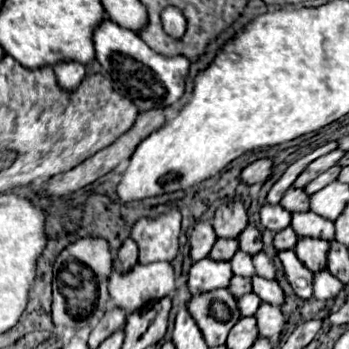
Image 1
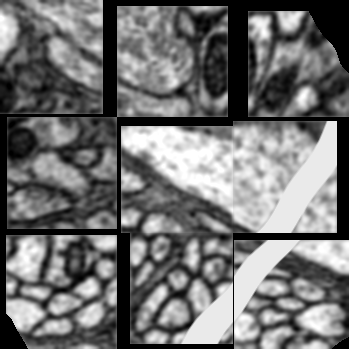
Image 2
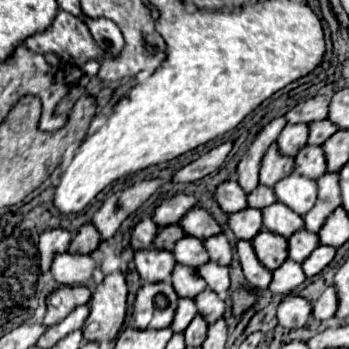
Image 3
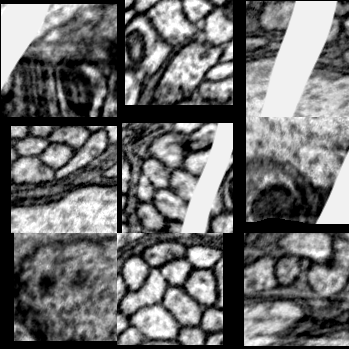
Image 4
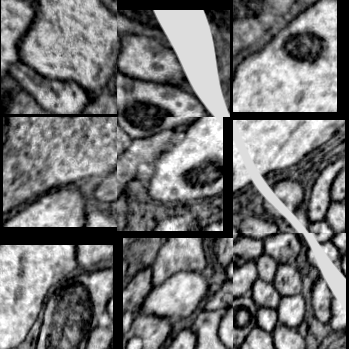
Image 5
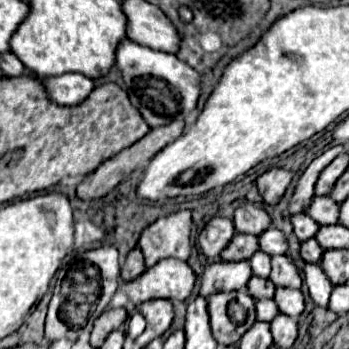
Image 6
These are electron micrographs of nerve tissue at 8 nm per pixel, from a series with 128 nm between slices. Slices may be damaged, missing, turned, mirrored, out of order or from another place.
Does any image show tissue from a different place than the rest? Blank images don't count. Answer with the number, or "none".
none

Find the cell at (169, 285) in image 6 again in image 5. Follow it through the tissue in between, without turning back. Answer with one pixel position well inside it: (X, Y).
(178, 297)

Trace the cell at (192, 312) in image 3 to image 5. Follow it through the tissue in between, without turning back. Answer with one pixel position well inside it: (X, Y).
(267, 319)

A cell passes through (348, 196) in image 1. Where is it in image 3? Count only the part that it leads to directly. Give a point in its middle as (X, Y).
(300, 194)

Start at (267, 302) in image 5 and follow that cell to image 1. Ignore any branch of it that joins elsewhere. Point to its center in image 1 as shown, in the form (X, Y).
(239, 287)

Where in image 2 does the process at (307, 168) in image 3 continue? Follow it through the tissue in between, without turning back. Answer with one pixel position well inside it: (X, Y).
(268, 317)

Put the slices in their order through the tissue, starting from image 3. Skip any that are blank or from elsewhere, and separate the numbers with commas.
3, 4, 2, 1, 6, 5

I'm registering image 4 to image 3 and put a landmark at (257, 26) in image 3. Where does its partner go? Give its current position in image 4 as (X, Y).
(272, 145)

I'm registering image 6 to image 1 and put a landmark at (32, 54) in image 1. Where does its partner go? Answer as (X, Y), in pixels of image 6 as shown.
(34, 61)

